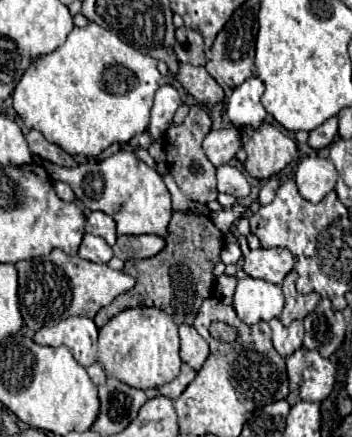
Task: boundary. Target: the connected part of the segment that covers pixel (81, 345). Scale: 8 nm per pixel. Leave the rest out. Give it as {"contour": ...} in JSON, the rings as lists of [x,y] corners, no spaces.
{"contour":[[[68,317],[58,325],[42,327],[40,331],[36,331],[34,341],[38,345],[48,345],[48,347],[66,345],[70,351],[74,351],[72,353],[74,359],[84,367],[92,365],[98,359],[96,355],[98,329],[94,321],[88,317]]]}

